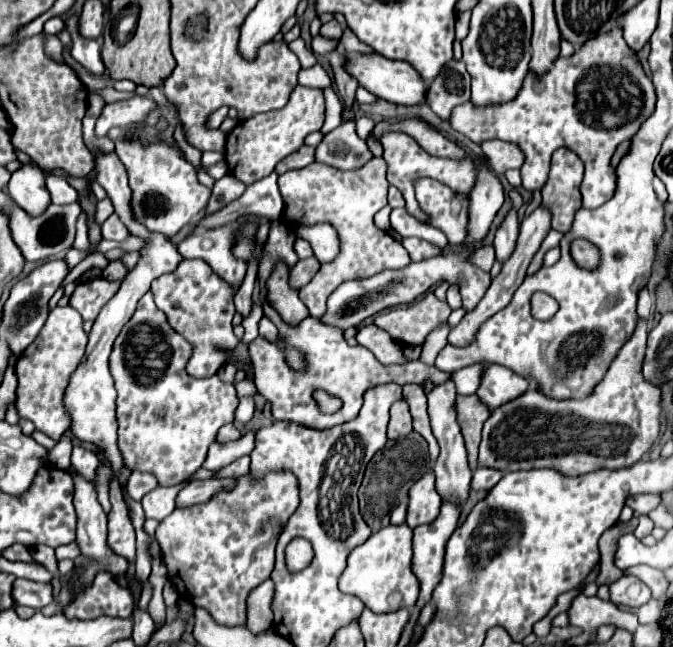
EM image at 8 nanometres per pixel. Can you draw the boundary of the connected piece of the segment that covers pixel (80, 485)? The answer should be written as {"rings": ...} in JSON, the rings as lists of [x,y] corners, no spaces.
{"rings":[[[71,472],[71,478],[73,478],[73,486],[75,486],[73,496],[75,496],[75,510],[77,510],[77,544],[81,548],[81,554],[91,558],[91,562],[87,562],[83,566],[77,566],[77,570],[83,572],[83,576],[81,576],[83,584],[89,584],[93,580],[93,574],[97,574],[101,570],[109,570],[115,576],[127,574],[129,562],[115,552],[111,552],[109,546],[107,546],[107,514],[103,512],[103,508],[97,500],[95,486],[91,482],[87,482],[81,474]]]}

